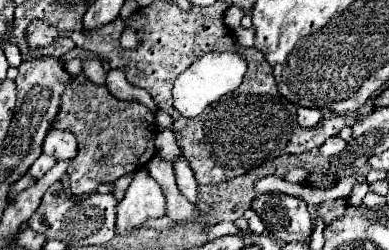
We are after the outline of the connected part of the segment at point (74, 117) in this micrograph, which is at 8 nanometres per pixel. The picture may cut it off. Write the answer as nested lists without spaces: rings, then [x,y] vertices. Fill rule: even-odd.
[[[74,76],[74,84],[70,84],[70,88],[66,88],[66,92],[62,92],[60,112],[54,118],[52,128],[70,130],[78,140],[78,156],[70,162],[70,166],[66,170],[68,180],[70,180],[70,192],[78,194],[78,196],[86,194],[86,192],[94,192],[100,184],[114,182],[124,174],[130,174],[130,172],[136,172],[138,168],[144,168],[152,160],[152,156],[156,154],[154,138],[158,132],[158,126],[154,120],[154,112],[138,102],[116,100],[106,90],[106,86],[92,84],[90,80],[84,80],[84,84],[80,84],[80,76]]]

